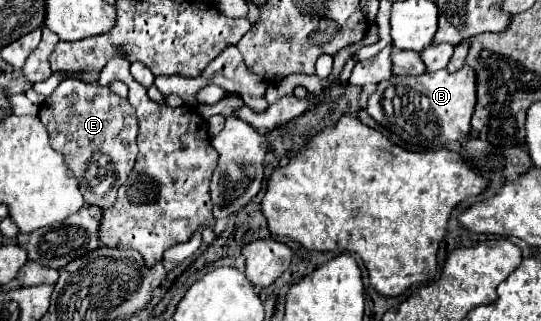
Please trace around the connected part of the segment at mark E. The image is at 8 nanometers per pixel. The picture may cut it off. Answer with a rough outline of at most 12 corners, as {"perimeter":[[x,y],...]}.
{"perimeter":[[66,79],[38,117],[102,209],[138,153],[128,99]]}

